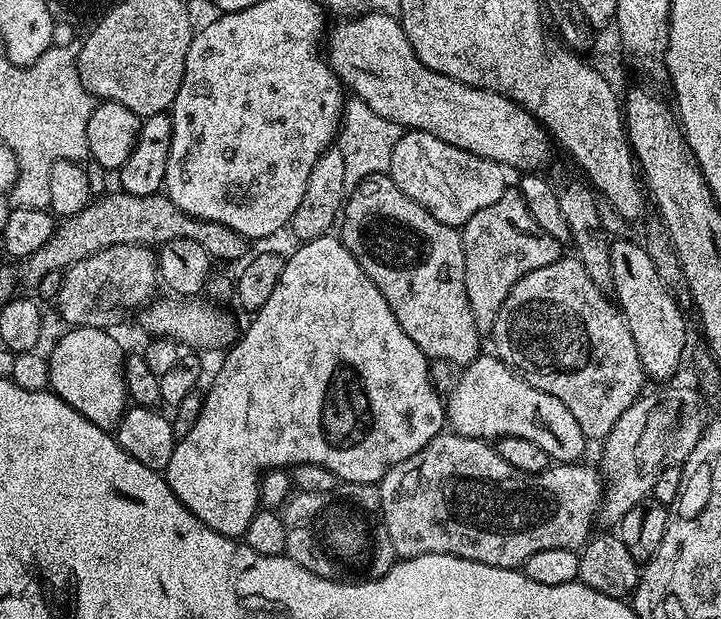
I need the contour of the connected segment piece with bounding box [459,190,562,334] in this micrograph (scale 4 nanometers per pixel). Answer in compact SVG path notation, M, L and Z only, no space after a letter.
M505 190L502 198L498 198L498 202L493 202L491 206L485 206L483 210L478 210L478 214L474 214L474 218L470 218L459 229L462 238L462 250L464 251L464 281L466 282L466 298L470 300L470 314L474 316L474 326L482 334L491 333L494 322L498 318L498 310L502 310L502 302L506 302L506 294L510 294L510 290L516 285L526 274L530 274L534 270L542 270L542 266L550 266L556 260L561 259L562 245L554 238L550 238L550 234L546 234L542 230L542 226L538 226L538 222L534 222L534 218L530 218L527 214L522 214L522 205L520 203L520 194L516 190Z

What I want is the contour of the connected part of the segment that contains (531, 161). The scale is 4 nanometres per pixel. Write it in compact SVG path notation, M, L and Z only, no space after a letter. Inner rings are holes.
M366 12L341 19L336 23L340 24L334 25L333 28L331 25L326 36L328 64L339 78L341 85L353 97L366 102L374 114L393 120L404 130L434 134L434 138L442 138L442 142L450 142L450 146L458 146L458 150L478 154L509 169L517 168L517 173L520 174L536 174L547 166L554 144L539 120L535 120L526 109L519 108L502 93L472 88L470 85L455 81L454 78L430 70L430 66L423 64L414 54L404 33L404 27L397 17L387 16L381 12Z

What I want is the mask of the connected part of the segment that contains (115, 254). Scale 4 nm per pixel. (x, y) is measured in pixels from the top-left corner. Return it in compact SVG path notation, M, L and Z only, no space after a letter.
M119 244L70 265L63 273L54 305L65 325L112 330L123 312L139 309L151 301L155 288L158 288L156 252L142 244Z

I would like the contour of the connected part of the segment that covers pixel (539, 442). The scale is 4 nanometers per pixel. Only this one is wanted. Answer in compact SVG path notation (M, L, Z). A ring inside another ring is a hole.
M481 354L474 362L463 365L460 377L456 380L456 385L452 388L452 393L446 396L446 424L451 431L485 442L495 442L504 436L514 438L526 438L526 442L534 442L534 446L542 446L542 450L547 456L556 462L576 462L581 459L586 445L586 437L582 434L582 426L578 426L578 421L558 398L530 386L521 376L506 367L501 362L499 356L495 354Z

